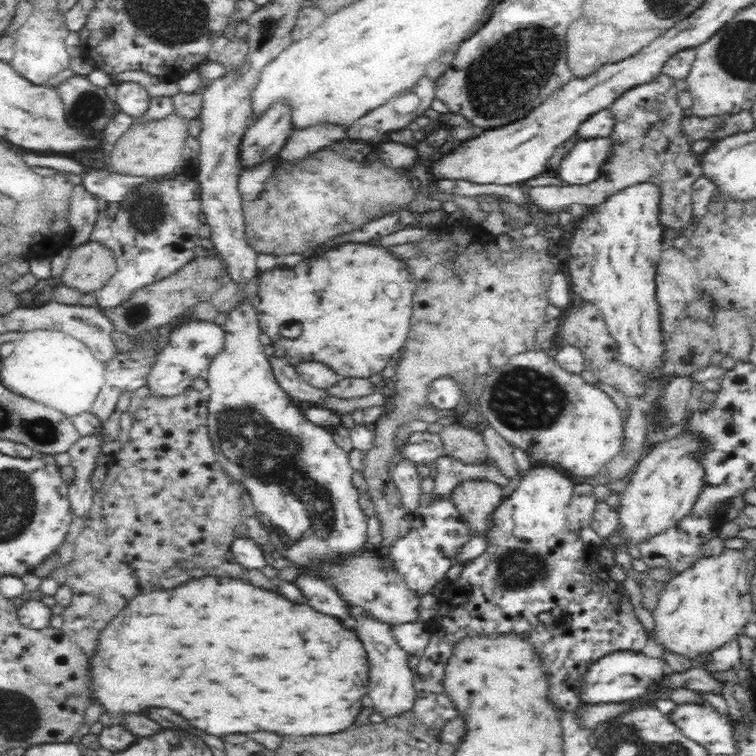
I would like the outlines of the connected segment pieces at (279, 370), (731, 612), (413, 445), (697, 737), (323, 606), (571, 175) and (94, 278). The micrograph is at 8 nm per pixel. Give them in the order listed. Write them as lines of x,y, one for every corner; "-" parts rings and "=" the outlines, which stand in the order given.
271,354
272,369
279,385
289,394
290,398
300,400
300,402
312,402
314,406
322,406
324,400
328,398
328,393
324,389
316,388
310,383
302,380
285,359
=
726,549
715,557
702,556
694,566
672,577
664,585
656,608
651,610
654,617
654,642
662,648
662,652
670,650
674,654
693,660
697,665
700,657
709,655
742,634
744,625
751,621
755,604
755,602
750,602
750,596
748,596
753,589
746,588
746,582
744,582
746,578
740,572
742,560
746,560
745,552
738,549
=
412,430
404,445
400,448
402,459
406,459
416,465
433,462
440,456
444,456
442,439
436,433
427,430
=
714,703
702,706
700,704
678,704
668,716
684,737
700,744
709,754
736,754
733,724
719,705
=
300,574
298,580
292,582
292,586
296,584
300,594
306,596
306,602
322,612
322,614
328,614
328,616
334,616
338,618
340,622
344,620
353,620
352,607
348,606
346,601
342,600
342,597
336,592
336,589
328,585
326,581
318,577
312,577
310,575
=
611,137
579,138
560,160
558,172
552,174
566,184
588,184
600,176
600,168
612,156
612,149
=
95,241
74,247
61,276
62,284
80,292
101,290
116,272
115,257

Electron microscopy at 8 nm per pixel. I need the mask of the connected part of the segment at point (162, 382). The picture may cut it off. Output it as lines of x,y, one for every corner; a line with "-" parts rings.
186,319
176,322
171,327
170,341
157,354
152,371
147,373
147,384
152,395
173,397
193,384
195,377
203,375
210,367
212,358
220,352
225,343
222,326
213,321

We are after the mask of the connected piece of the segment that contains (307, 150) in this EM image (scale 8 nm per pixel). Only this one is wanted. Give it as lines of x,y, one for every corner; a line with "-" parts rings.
322,123
302,130
294,129
287,138
286,144
282,146
277,154
282,161
279,163
296,164
304,156
322,150
324,146
330,146
342,138
346,138
347,129
338,125
328,125

